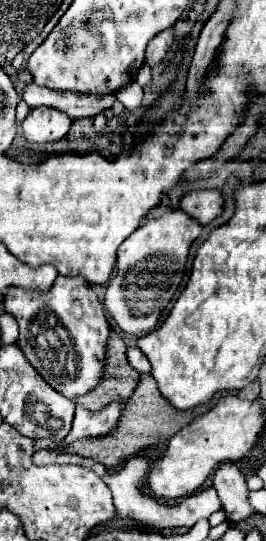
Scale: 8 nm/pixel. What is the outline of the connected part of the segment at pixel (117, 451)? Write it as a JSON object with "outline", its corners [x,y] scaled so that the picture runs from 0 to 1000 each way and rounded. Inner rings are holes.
{"outline":[[[534,693],[511,726],[489,734],[489,741],[474,745],[474,752],[459,756],[459,771],[451,771],[451,786],[436,793],[436,800],[421,800],[414,808],[361,808],[361,811],[323,811],[323,815],[278,815],[271,823],[241,823],[233,834],[256,837],[308,837],[316,845],[361,848],[376,856],[391,856],[398,863],[436,863],[459,860],[481,845],[511,841],[519,834],[571,826],[602,815],[632,815],[647,811],[662,800],[677,800],[699,786],[714,786],[744,767],[767,767],[767,752],[737,752],[714,760],[669,760],[654,756],[594,723],[586,704],[571,693]]]}

